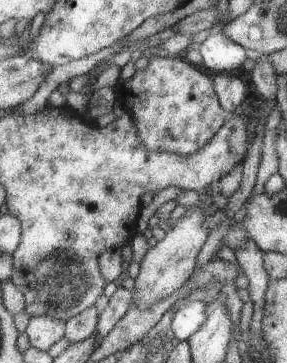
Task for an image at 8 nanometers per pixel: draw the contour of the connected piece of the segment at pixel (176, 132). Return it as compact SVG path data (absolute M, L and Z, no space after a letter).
M153 54L150 56L149 66L144 71L135 71L134 76L127 83L118 82L114 88L116 100L121 102L127 112L136 119L141 142L150 151L167 151L183 156L193 154L209 144L229 116L217 100L211 78L175 55L160 57Z

